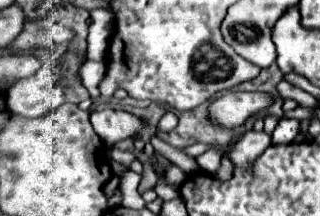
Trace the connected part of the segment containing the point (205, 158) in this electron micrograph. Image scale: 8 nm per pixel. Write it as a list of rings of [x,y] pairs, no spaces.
[[[210,148],[208,152],[204,152],[202,156],[196,158],[200,168],[206,170],[206,172],[212,172],[212,170],[218,170],[220,168],[220,158],[218,158],[218,152],[214,148]]]

